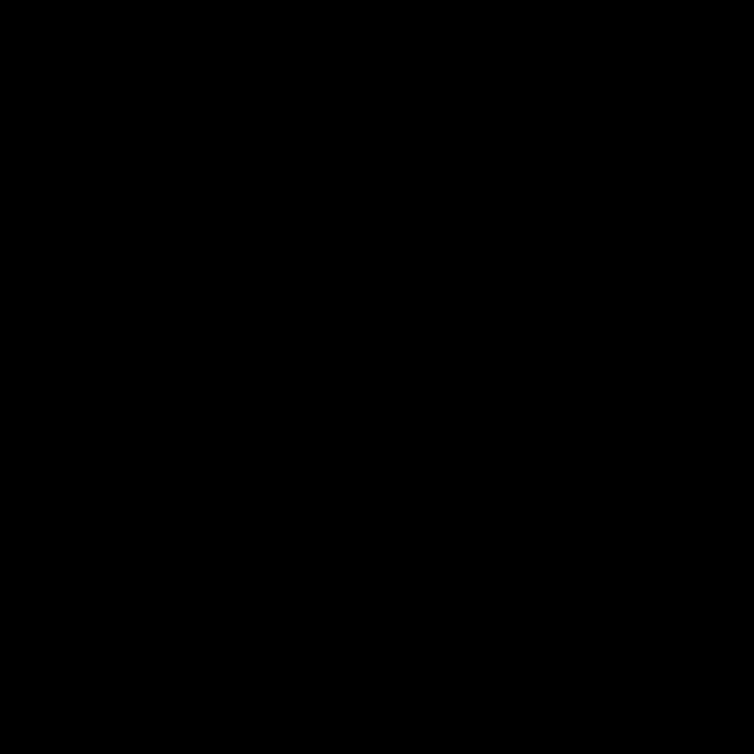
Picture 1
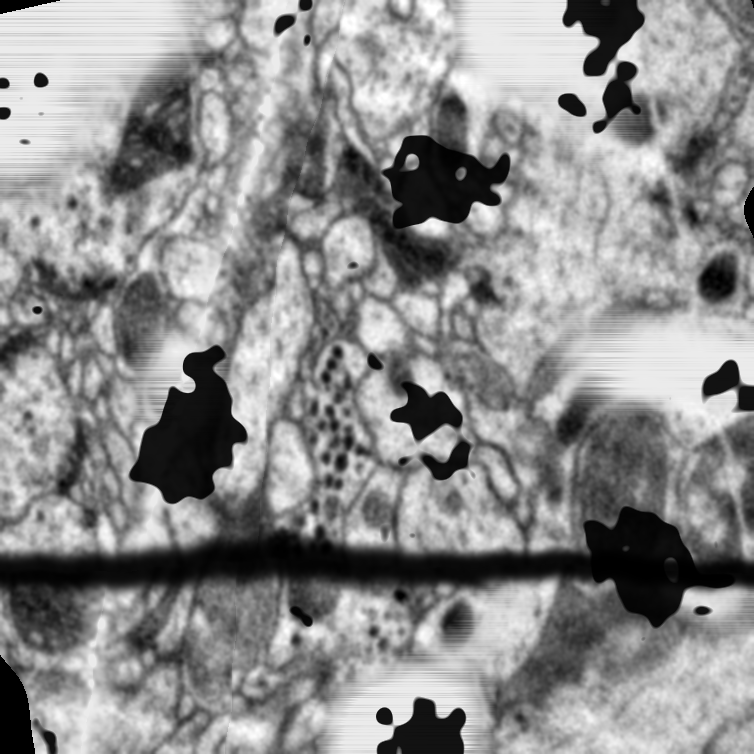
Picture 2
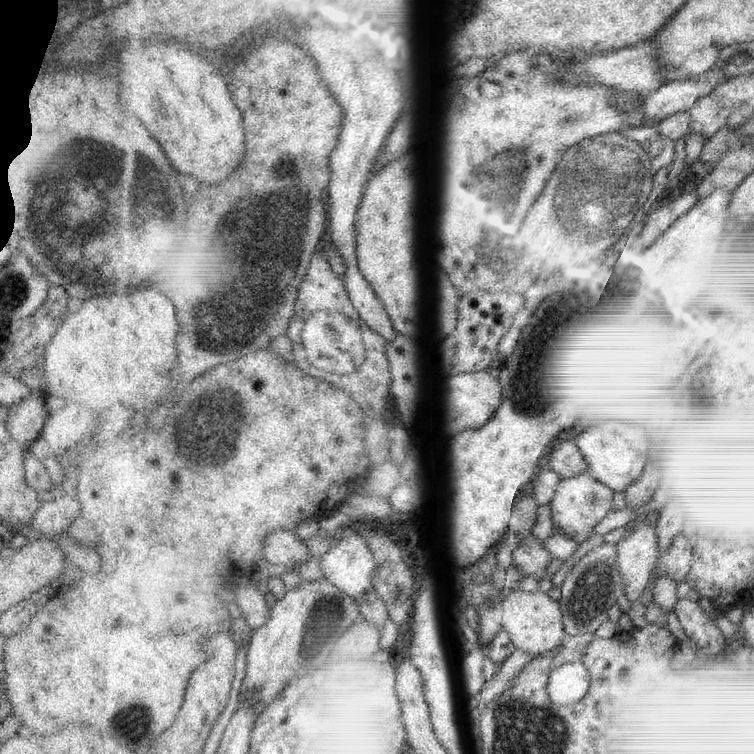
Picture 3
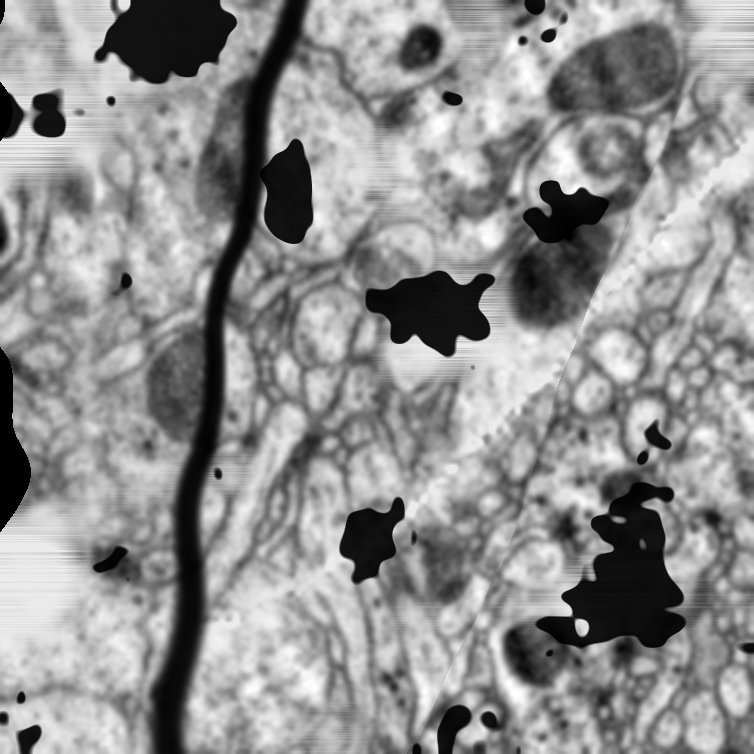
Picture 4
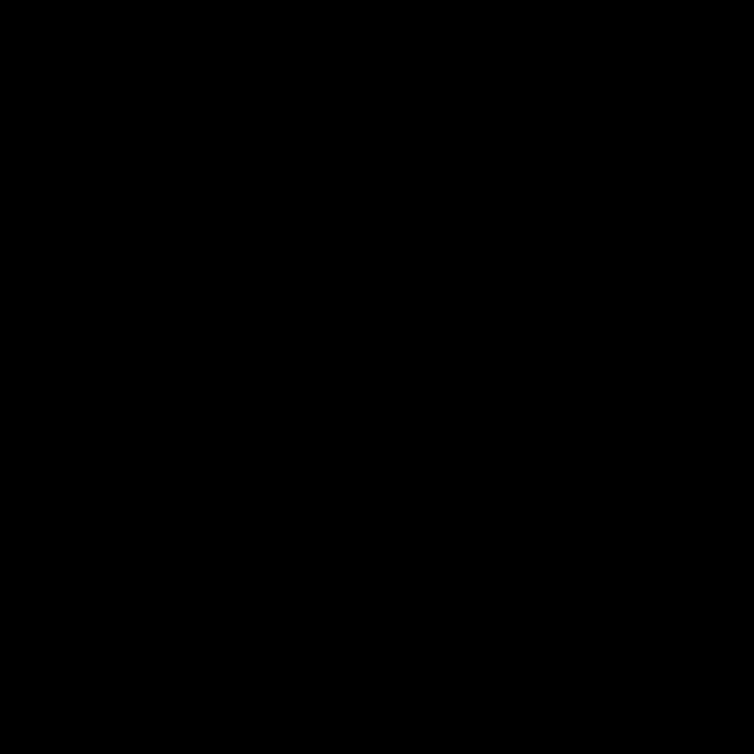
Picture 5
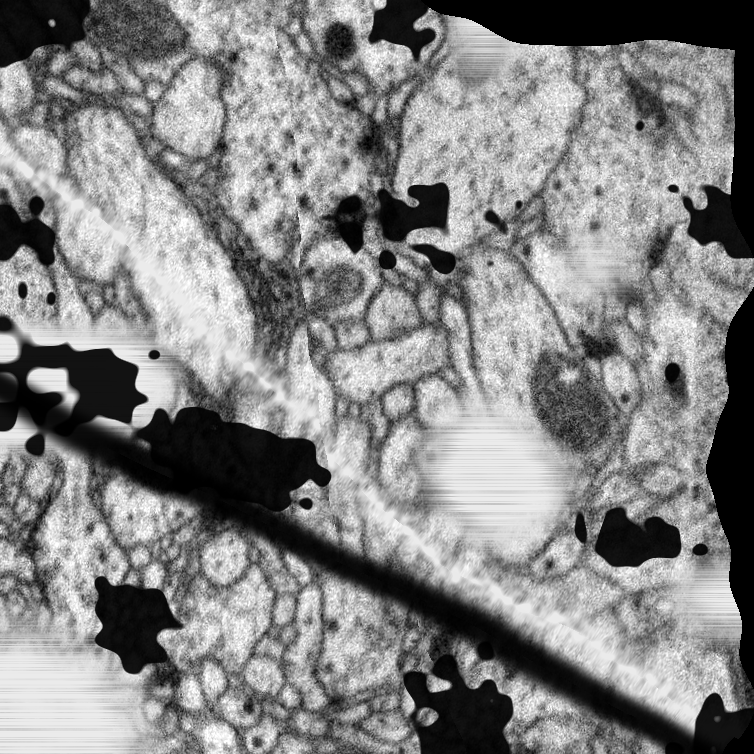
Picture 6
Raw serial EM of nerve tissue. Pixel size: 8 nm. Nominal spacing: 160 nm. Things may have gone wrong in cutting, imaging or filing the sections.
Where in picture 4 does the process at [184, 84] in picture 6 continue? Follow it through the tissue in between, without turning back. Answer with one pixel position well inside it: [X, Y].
[588, 160]

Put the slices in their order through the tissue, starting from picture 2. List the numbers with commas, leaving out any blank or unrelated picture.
2, 3, 4, 6

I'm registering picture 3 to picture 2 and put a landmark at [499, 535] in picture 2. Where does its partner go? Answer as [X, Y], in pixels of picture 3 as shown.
[386, 276]

